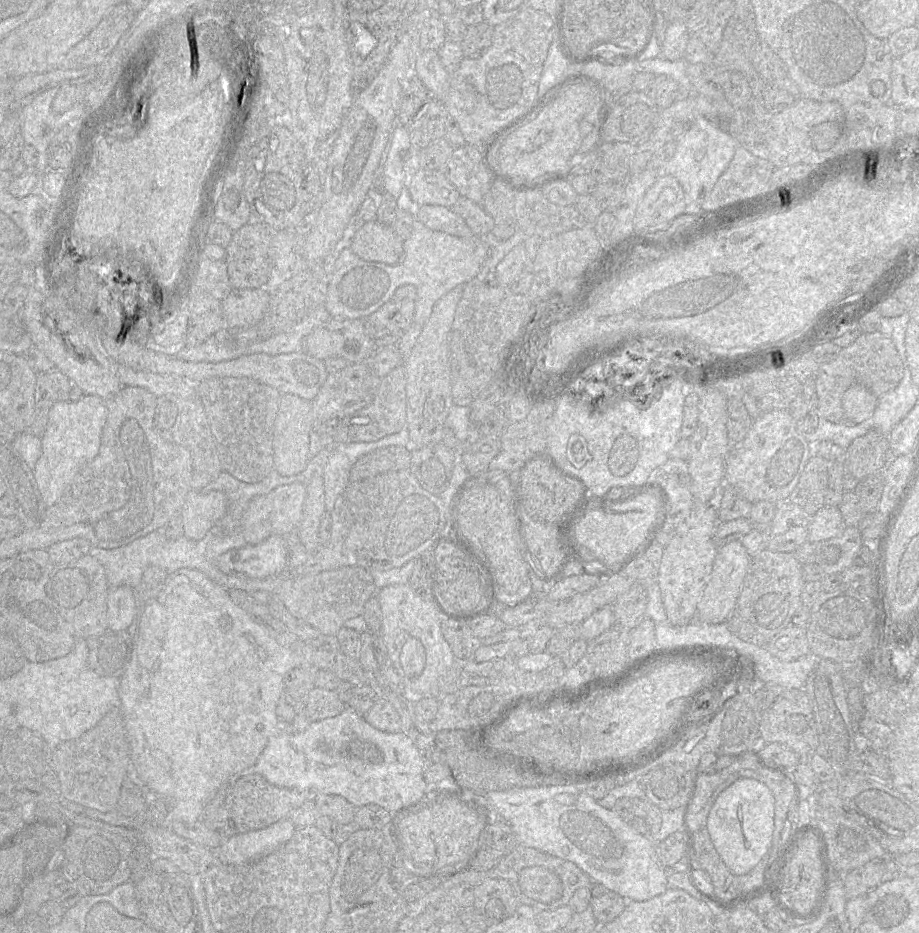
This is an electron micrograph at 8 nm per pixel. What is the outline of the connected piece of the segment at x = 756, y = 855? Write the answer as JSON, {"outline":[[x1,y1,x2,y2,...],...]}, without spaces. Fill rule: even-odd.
{"outline":[[740,778,717,797,707,818,710,839,727,868,735,875,750,872,767,854,774,832,774,796,767,783]]}

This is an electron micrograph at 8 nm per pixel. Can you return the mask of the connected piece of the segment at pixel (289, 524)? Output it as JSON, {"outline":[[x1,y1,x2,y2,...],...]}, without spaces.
{"outline":[[300,482,282,485,269,493,254,498,240,520,241,532,249,545,263,542,272,535,285,536,299,525,303,504,306,499,306,486]]}

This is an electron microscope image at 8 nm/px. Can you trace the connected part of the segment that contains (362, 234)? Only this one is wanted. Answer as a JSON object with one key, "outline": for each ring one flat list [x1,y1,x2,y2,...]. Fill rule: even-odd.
{"outline":[[374,219,356,231,349,247,355,255,365,261,394,265,403,255,404,241,391,225]]}

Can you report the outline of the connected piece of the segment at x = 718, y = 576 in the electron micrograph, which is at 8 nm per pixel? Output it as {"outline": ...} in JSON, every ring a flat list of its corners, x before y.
{"outline":[[739,540,731,541,718,548,709,580,697,604,696,620,711,624,726,622,739,597,750,558]]}

